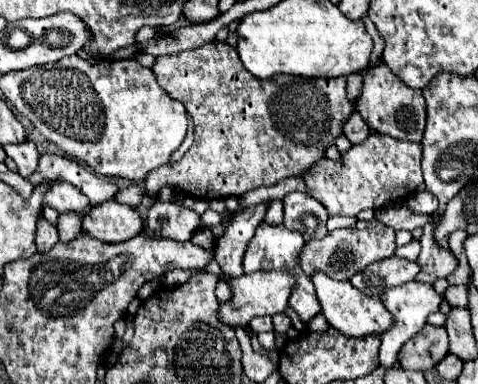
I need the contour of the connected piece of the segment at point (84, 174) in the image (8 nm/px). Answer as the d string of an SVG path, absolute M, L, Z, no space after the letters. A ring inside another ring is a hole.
M44 153L40 157L38 169L30 177L32 185L38 185L42 181L66 181L78 187L92 205L104 203L106 199L114 199L116 195L116 185L104 179L102 175L92 173L84 163L78 163L78 159L62 157L62 155L52 155Z

